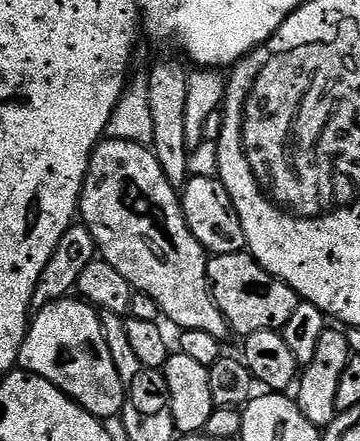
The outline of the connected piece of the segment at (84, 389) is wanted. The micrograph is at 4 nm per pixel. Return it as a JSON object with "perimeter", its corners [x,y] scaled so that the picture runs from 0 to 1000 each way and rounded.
{"perimeter":[[[192,669],[175,673],[169,683],[97,703],[78,739],[78,757],[67,762],[56,789],[50,828],[58,839],[103,846],[117,859],[150,868],[150,878],[169,882],[186,900],[214,909],[264,946],[292,950],[342,939],[344,871],[328,850],[328,832],[317,832],[317,814],[306,814],[306,787],[294,787],[294,760],[283,760],[275,707],[231,678]]]}

